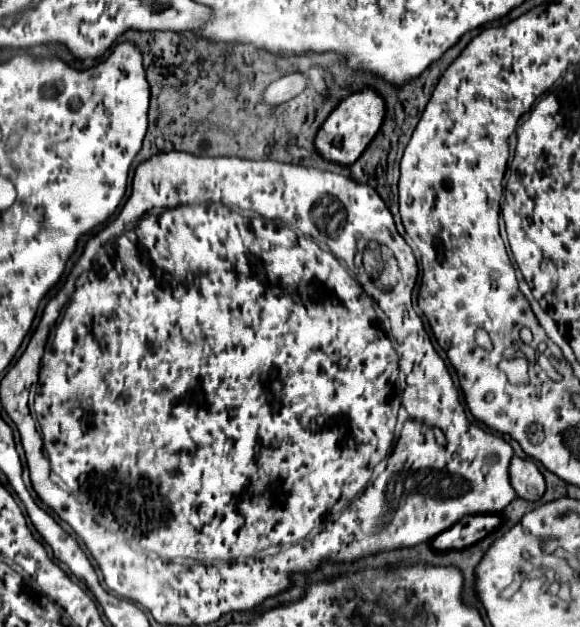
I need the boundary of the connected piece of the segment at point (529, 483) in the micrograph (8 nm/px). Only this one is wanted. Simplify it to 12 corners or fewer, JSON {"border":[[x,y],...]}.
{"border":[[513,455],[511,487],[523,499],[537,501],[545,479],[531,459]]}

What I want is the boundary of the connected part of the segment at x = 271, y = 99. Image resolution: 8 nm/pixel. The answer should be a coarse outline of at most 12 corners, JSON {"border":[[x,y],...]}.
{"border":[[293,73],[273,81],[261,95],[265,105],[281,105],[299,95],[307,77]]}

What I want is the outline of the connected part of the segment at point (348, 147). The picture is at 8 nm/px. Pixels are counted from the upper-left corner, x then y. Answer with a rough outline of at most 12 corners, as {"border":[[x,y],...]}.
{"border":[[351,93],[315,135],[315,151],[349,167],[377,135],[385,103]]}

